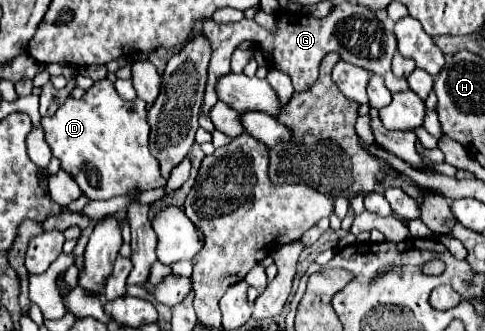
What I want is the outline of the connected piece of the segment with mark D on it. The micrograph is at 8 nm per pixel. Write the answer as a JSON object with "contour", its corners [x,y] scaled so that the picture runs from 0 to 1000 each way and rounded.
{"contour":[[[216,239],[192,251],[163,305],[142,293],[109,353],[89,353],[85,378],[109,474],[122,474],[126,511],[159,541],[171,589],[184,601],[233,601],[274,577],[328,571],[344,553],[307,456],[299,341],[303,329],[291,299],[254,305],[233,251]]]}

